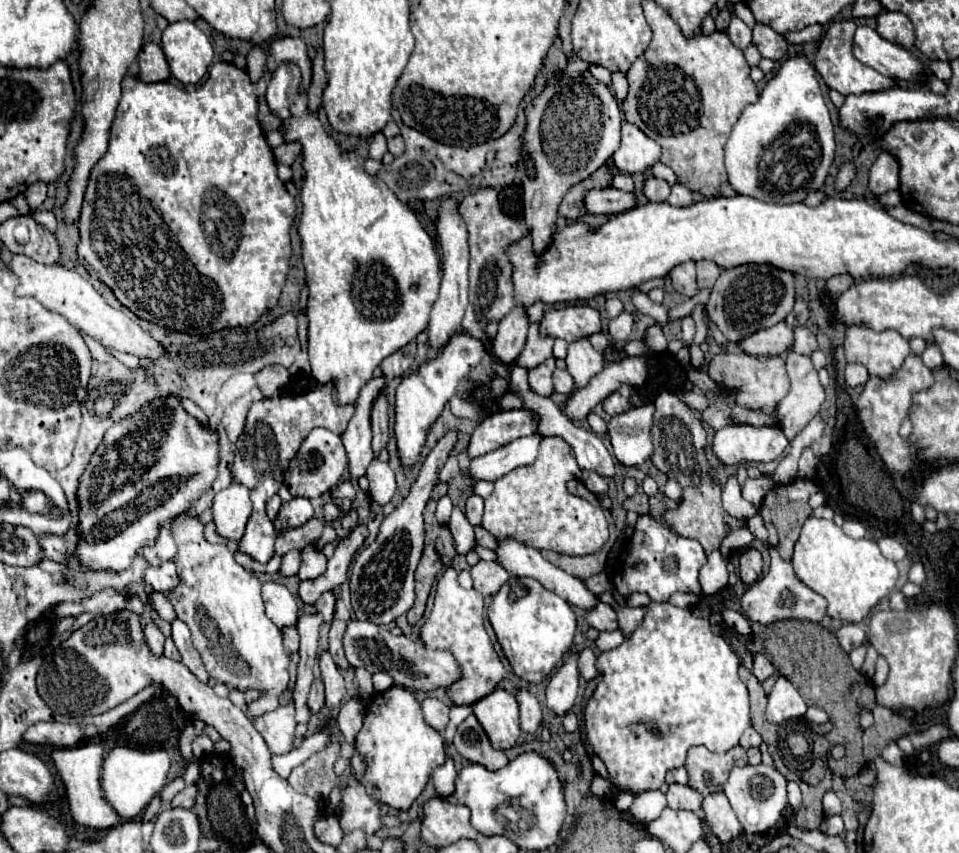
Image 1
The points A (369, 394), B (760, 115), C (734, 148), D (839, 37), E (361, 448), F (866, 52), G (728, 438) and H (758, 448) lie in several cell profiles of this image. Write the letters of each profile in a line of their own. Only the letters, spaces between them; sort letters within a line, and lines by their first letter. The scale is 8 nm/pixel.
A E
B C
D
F
G H

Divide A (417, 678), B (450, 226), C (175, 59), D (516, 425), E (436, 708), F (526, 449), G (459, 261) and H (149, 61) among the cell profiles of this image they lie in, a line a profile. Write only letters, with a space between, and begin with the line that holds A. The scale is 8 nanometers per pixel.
A
B G
C
D
E
F
H

